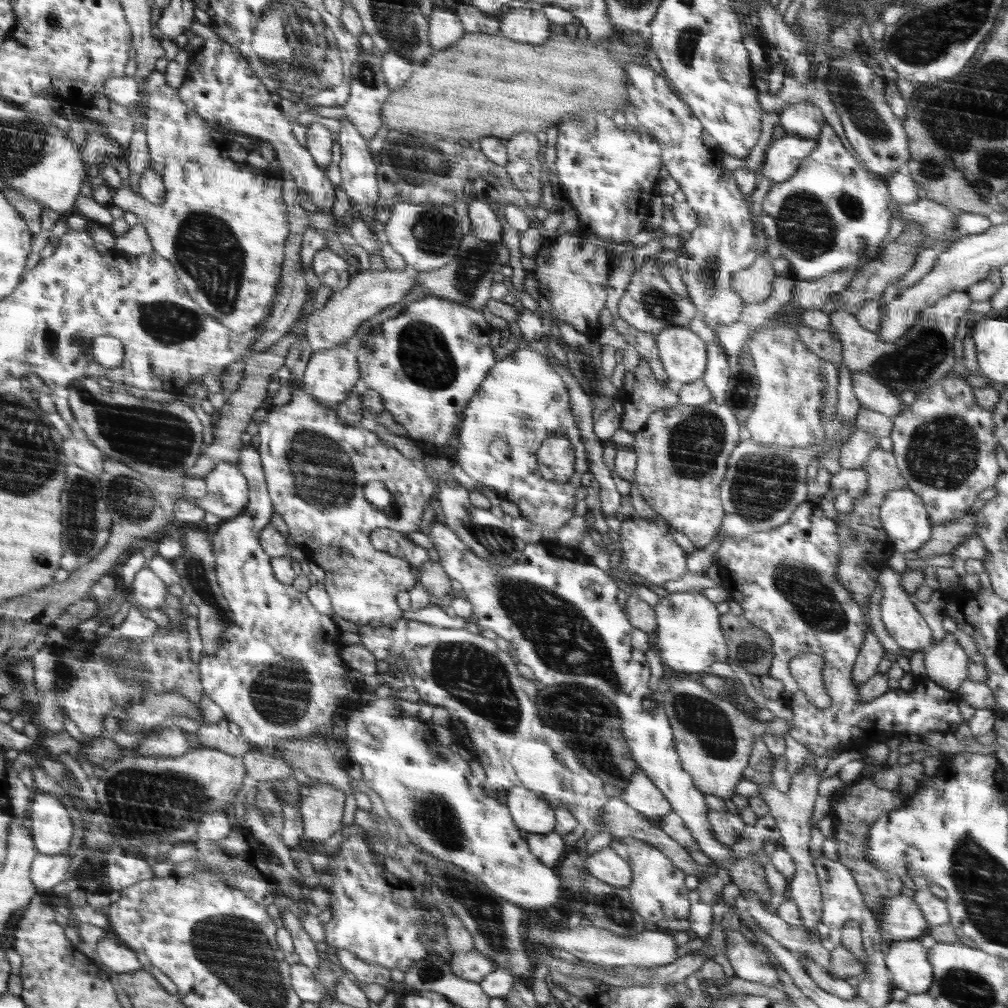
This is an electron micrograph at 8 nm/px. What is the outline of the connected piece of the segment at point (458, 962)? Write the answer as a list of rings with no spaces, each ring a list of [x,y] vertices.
[[[476,949],[470,952],[454,952],[450,965],[456,976],[477,983],[496,968],[490,958]]]

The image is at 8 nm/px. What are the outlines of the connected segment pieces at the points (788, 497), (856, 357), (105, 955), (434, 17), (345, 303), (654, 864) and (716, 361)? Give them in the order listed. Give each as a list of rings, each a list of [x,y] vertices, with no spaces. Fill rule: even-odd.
[[[824,382],[821,392],[823,405],[820,418],[825,439],[818,444],[784,448],[780,445],[758,444],[752,439],[740,441],[727,460],[727,471],[720,485],[724,518],[721,522],[723,537],[743,539],[750,534],[766,532],[788,522],[794,509],[806,501],[806,468],[821,456],[823,450],[839,442],[841,419],[837,414],[838,393]]]
[[[963,291],[945,294],[932,306],[921,310],[916,322],[893,343],[883,341],[876,333],[864,329],[855,315],[849,312],[836,310],[829,317],[830,324],[836,328],[843,345],[842,358],[846,368],[870,373],[896,395],[906,390],[918,394],[928,390],[951,372],[956,363],[953,344],[958,323],[969,312],[971,301]]]
[[[114,935],[101,938],[96,947],[97,959],[117,973],[134,973],[136,970],[144,969],[142,963],[138,961],[136,953]]]
[[[434,6],[429,21],[429,40],[434,52],[446,50],[464,35],[464,25],[455,12]]]
[[[390,269],[386,271],[353,271],[349,283],[343,290],[335,291],[328,299],[327,305],[314,309],[312,314],[307,317],[304,333],[313,353],[331,349],[333,346],[348,344],[364,320],[372,318],[374,314],[384,308],[398,304],[406,298],[406,294],[417,285],[415,275],[416,272],[409,269],[404,271]]]
[[[630,836],[614,839],[609,846],[632,869],[632,882],[628,889],[633,910],[646,920],[649,926],[660,920],[688,918],[691,904],[688,898],[689,888],[685,885],[687,874],[674,866],[668,856],[654,845]]]
[[[717,339],[707,344],[707,362],[703,381],[710,390],[712,402],[725,404],[726,391],[729,383],[730,358]]]

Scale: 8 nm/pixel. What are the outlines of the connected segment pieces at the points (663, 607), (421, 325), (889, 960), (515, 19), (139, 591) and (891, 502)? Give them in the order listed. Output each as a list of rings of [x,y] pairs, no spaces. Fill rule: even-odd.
[[[698,591],[669,593],[660,598],[653,608],[656,634],[651,641],[651,649],[657,652],[665,668],[690,675],[708,671],[714,662],[727,662],[727,644],[720,628],[721,615],[716,605]]]
[[[428,295],[406,305],[397,316],[383,321],[368,331],[366,337],[358,339],[359,350],[356,350],[356,354],[362,378],[370,390],[380,394],[385,411],[404,426],[410,439],[419,446],[432,444],[436,448],[446,448],[452,436],[459,436],[458,423],[462,426],[468,401],[478,392],[492,366],[496,365],[494,350],[490,347],[492,330],[482,310],[452,299]]]
[[[919,939],[890,943],[885,949],[885,963],[892,987],[906,990],[910,995],[928,992],[935,981],[927,948]]]
[[[520,8],[508,11],[503,17],[499,18],[499,32],[506,38],[521,43],[542,44],[548,40],[553,33],[550,31],[552,22],[546,18],[543,11],[535,11],[527,8]]]
[[[143,567],[132,584],[132,601],[135,608],[159,608],[168,596],[168,586],[152,570]]]
[[[908,487],[890,491],[885,496],[879,519],[898,553],[916,552],[931,539],[933,524],[925,504]]]

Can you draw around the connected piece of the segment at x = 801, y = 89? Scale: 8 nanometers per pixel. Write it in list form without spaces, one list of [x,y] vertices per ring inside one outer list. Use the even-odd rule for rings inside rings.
[[[787,73],[782,88],[774,96],[768,92],[760,92],[758,99],[762,111],[768,114],[771,112],[780,114],[789,105],[796,103],[812,103],[812,105],[820,108],[826,123],[830,124],[838,138],[845,142],[843,124],[840,121],[838,109],[834,107],[832,99],[830,99],[830,93],[828,93],[824,78],[820,80],[813,75],[812,80],[808,83],[800,83],[793,75]]]

